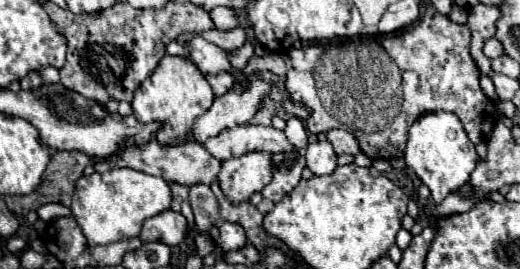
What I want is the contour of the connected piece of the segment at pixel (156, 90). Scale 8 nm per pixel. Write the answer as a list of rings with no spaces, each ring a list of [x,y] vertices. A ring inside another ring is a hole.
[[[165,54],[153,74],[149,74],[149,78],[145,78],[135,90],[131,106],[139,122],[147,124],[153,120],[161,120],[163,126],[167,126],[167,130],[159,130],[159,134],[155,134],[159,142],[173,142],[187,140],[187,130],[191,130],[191,122],[195,122],[199,114],[205,114],[211,108],[213,100],[215,98],[209,82],[203,74],[199,74],[197,66],[189,58]]]

